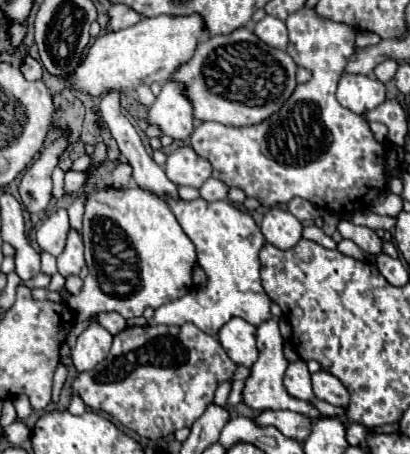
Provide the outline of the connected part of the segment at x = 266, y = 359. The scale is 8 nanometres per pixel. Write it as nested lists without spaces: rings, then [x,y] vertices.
[[[267,320],[257,328],[257,348],[259,348],[259,360],[251,366],[251,372],[243,386],[243,404],[247,404],[253,410],[297,410],[301,414],[307,414],[311,418],[319,418],[319,412],[311,408],[311,404],[295,400],[287,394],[283,386],[283,376],[287,370],[287,358],[283,356],[283,338],[279,334],[279,326],[275,320]]]

